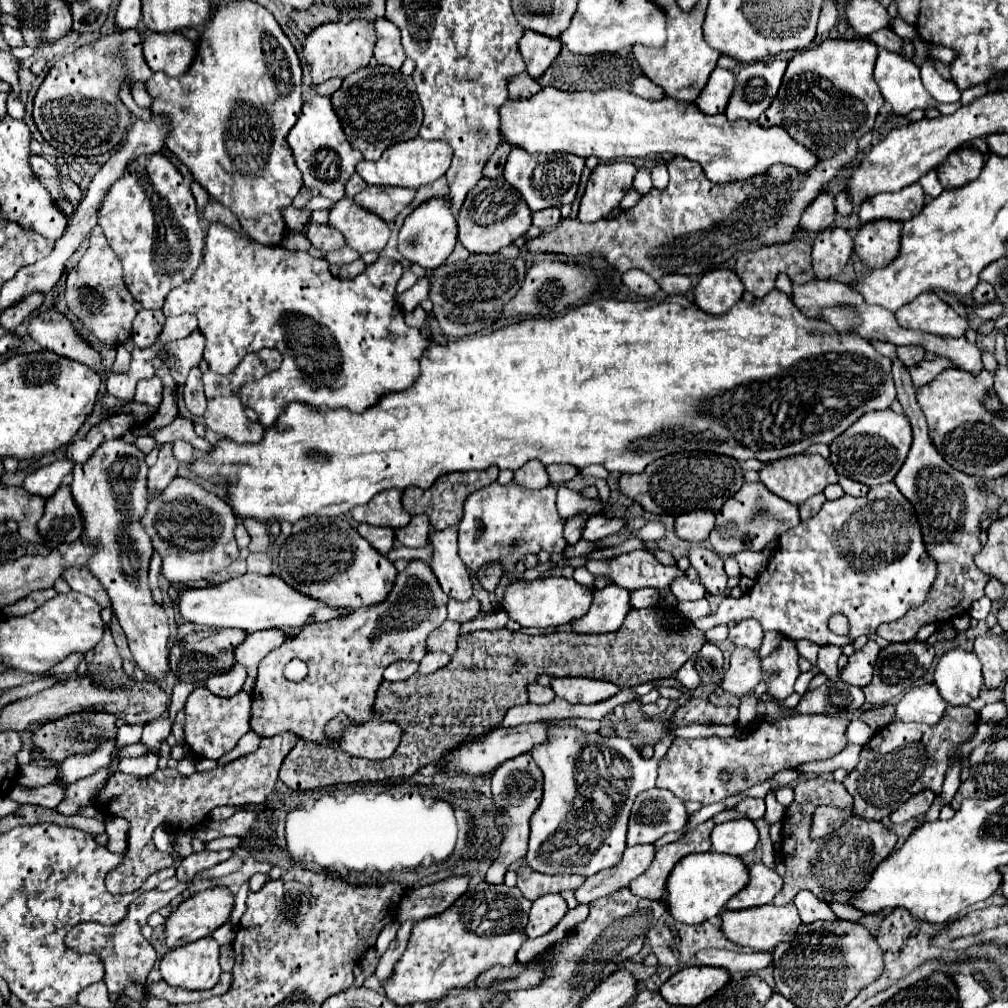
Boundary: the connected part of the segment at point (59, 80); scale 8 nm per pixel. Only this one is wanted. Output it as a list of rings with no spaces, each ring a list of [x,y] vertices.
[[[129,29],[121,34],[109,34],[107,38],[101,38],[97,42],[91,42],[87,46],[77,48],[75,52],[61,58],[43,80],[41,88],[35,96],[35,108],[33,108],[33,120],[41,132],[41,136],[57,150],[73,154],[73,156],[97,156],[115,150],[123,138],[125,132],[131,126],[131,112],[125,108],[125,104],[119,100],[120,83],[128,81],[147,82],[153,75],[151,68],[147,66],[142,50],[142,38],[136,29]]]

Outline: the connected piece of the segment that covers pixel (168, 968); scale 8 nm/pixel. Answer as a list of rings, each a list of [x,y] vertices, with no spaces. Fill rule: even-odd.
[[[201,938],[187,946],[169,950],[159,962],[163,980],[187,990],[213,988],[221,976],[219,944],[213,938]]]

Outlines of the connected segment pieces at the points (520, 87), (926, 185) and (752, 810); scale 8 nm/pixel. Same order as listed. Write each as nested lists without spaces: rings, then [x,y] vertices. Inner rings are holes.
[[[525,74],[525,76],[519,76],[519,78],[511,80],[511,84],[509,84],[509,98],[527,98],[527,96],[535,96],[539,90],[541,90],[539,82]]]
[[[927,172],[927,174],[919,180],[919,184],[923,186],[923,190],[925,190],[925,194],[927,194],[929,198],[935,198],[935,196],[943,190],[943,186],[939,184],[939,180],[937,180],[937,174],[935,174],[935,172]]]
[[[755,798],[755,800],[743,800],[741,804],[737,804],[733,810],[739,810],[743,814],[747,814],[751,820],[761,818],[765,814],[765,800],[763,798]]]

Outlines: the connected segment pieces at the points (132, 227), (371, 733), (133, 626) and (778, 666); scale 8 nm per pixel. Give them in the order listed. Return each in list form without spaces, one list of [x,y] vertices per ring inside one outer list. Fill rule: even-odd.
[[[151,154],[149,162],[133,162],[129,168],[125,168],[123,178],[109,188],[109,194],[105,194],[105,200],[97,210],[97,224],[103,228],[109,246],[123,264],[125,286],[147,310],[159,310],[167,292],[189,280],[201,262],[205,232],[195,208],[195,198],[187,186],[181,186],[181,182],[181,172],[165,154]]]
[[[411,560],[407,568],[399,572],[383,604],[361,608],[327,622],[305,624],[289,644],[275,648],[259,664],[259,676],[251,694],[253,732],[259,736],[293,732],[303,740],[325,744],[325,724],[337,714],[347,714],[357,724],[341,740],[345,752],[369,760],[391,756],[399,746],[401,728],[385,722],[373,710],[383,670],[397,660],[423,660],[427,654],[427,636],[447,620],[447,602],[449,596],[445,596],[431,566],[423,560]],[[293,658],[303,660],[309,668],[307,678],[297,684],[283,678],[283,668]]]
[[[123,438],[107,440],[87,462],[75,464],[71,492],[85,516],[83,540],[97,546],[97,552],[91,556],[87,566],[101,580],[111,598],[111,608],[129,640],[133,660],[145,674],[161,678],[167,672],[169,624],[165,610],[153,604],[153,596],[147,586],[153,548],[151,538],[139,524],[149,504],[145,494],[147,470],[145,454],[139,452],[133,442],[125,442]]]
[[[783,638],[779,648],[761,662],[761,672],[763,672],[761,680],[767,684],[767,694],[773,700],[785,700],[787,696],[793,694],[793,684],[801,674],[797,660],[799,654],[795,642]]]

